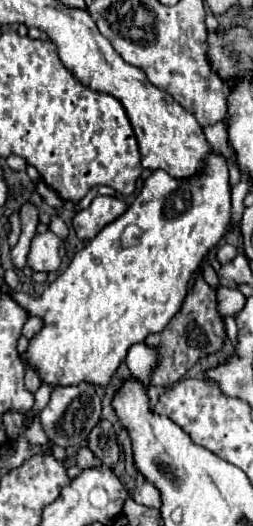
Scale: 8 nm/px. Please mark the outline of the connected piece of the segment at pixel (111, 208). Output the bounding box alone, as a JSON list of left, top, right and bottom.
[72,195,126,241]

